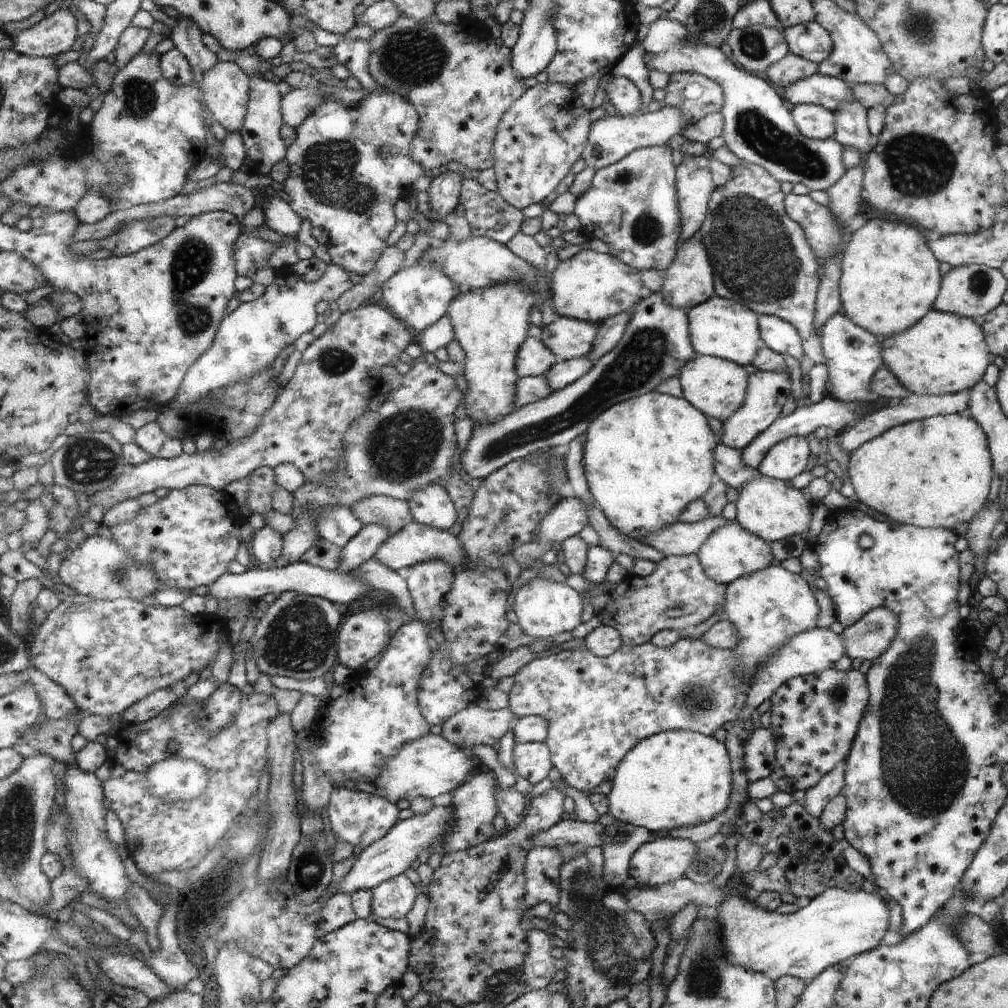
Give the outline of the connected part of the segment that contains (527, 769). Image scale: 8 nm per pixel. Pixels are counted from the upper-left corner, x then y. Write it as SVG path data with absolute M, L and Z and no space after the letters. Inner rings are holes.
M546 742L515 744L513 759L516 772L533 786L553 772L551 751Z

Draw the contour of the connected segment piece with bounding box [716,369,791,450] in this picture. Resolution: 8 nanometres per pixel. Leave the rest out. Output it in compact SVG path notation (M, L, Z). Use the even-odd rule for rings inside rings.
M748 369L748 388L745 388L744 404L737 408L729 418L721 420L721 432L717 442L735 450L745 448L757 434L761 434L779 416L781 406L791 396L791 380L785 372L765 372Z

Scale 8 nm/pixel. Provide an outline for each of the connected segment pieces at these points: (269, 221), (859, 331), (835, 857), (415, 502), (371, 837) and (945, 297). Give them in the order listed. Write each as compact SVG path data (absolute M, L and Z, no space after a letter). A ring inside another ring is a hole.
M278 195L267 198L269 198L267 204L261 208L265 226L275 230L279 235L297 236L303 224L301 216Z
M831 314L820 330L821 354L827 360L828 380L831 380L829 397L839 402L853 402L853 404L867 404L878 399L869 390L869 380L875 371L883 364L879 354L878 338L869 334L867 330L853 324L845 315Z
M791 803L779 810L771 808L763 812L756 821L743 822L736 827L736 831L747 838L749 842L757 844L763 855L773 854L776 867L783 873L789 894L795 898L813 900L826 888L839 888L845 892L857 892L864 878L853 872L843 860L841 851L843 842L836 842L829 830L823 830L817 817L811 816L801 805ZM799 846L807 846L807 854L799 852Z
M441 484L425 486L408 503L415 521L443 531L458 529L457 508Z
M346 785L333 788L328 816L330 828L334 834L337 834L339 840L349 842L355 848L364 846L366 849L371 844L375 844L377 840L387 836L387 832L398 823L399 806L377 794L357 791L351 785Z
M965 264L955 266L942 276L938 294L932 304L932 308L944 313L954 314L963 318L973 316L985 316L1001 303L1001 296L1007 289L1006 279L999 269L979 264Z

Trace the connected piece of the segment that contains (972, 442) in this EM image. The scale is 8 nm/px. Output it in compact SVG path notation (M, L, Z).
M956 413L921 418L921 420L907 422L890 428L879 434L879 436L864 442L859 448L856 448L851 452L847 467L846 473L849 477L849 482L851 482L851 486L853 486L853 498L855 500L861 502L861 504L865 504L867 508L875 510L877 514L885 516L887 520L891 520L891 522L895 524L913 525L919 528L945 528L945 530L951 531L953 528L965 524L965 522L968 523L969 520L971 520L971 516L973 516L975 512L981 510L981 504L985 504L985 498L987 498L989 486L991 486L992 462L987 448L985 434L983 434L981 426L979 426L979 424L977 424L971 417L959 416L959 414Z

